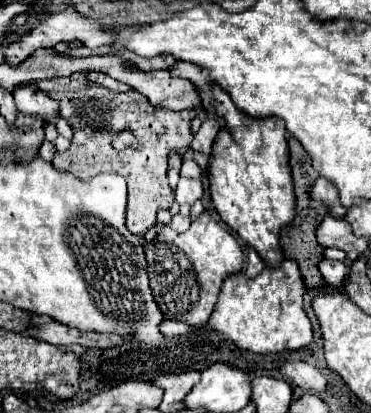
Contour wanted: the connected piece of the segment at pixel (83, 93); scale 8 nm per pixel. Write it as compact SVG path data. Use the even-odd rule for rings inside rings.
M69 75L55 77L51 81L29 83L41 89L45 95L59 101L59 115L71 125L73 139L71 147L65 153L57 153L53 167L57 171L71 171L77 179L91 179L99 171L115 171L125 177L129 187L127 201L127 227L135 235L145 235L157 221L159 209L169 209L175 201L175 195L167 183L167 159L171 153L185 155L193 141L189 123L197 117L195 109L169 111L153 109L145 95L137 91L115 93L101 85L93 85L87 75ZM121 131L133 131L137 147L127 147L125 151L115 151L111 141Z

